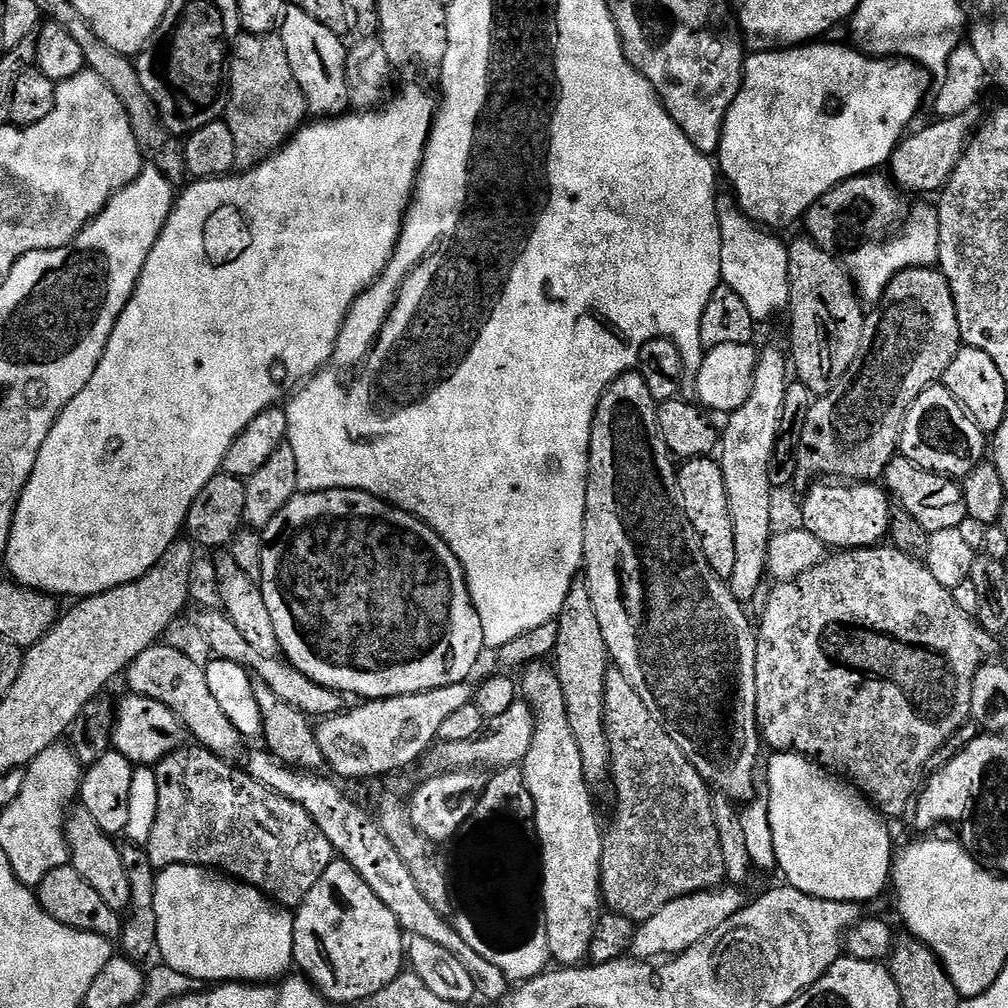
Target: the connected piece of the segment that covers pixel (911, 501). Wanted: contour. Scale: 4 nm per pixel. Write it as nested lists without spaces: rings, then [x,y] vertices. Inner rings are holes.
[[[897,454],[886,466],[882,480],[891,499],[899,507],[914,514],[914,518],[922,522],[922,526],[929,534],[960,528],[963,525],[962,522],[969,519],[962,487],[951,476],[940,476],[936,472],[928,472],[925,468],[920,468],[914,462],[907,460],[905,456]]]

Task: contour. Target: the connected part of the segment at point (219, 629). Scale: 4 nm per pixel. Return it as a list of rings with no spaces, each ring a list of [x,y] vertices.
[[[200,610],[197,613],[197,616],[194,616],[194,622],[202,630],[206,639],[210,641],[210,650],[215,659],[247,666],[254,673],[256,680],[266,682],[266,686],[270,686],[270,690],[274,690],[274,694],[278,694],[283,700],[290,702],[290,706],[302,710],[310,718],[338,716],[345,711],[345,693],[338,692],[335,688],[327,688],[306,678],[306,674],[302,674],[294,665],[282,658],[258,654],[258,650],[254,650],[254,646],[250,646],[250,642],[246,642],[245,636],[239,632],[238,626],[234,626],[234,622],[227,612]]]

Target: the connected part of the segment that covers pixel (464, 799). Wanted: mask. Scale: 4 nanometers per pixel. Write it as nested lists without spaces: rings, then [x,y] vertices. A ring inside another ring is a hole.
[[[454,768],[451,770],[437,771],[437,776],[432,776],[416,793],[408,804],[408,813],[426,838],[430,838],[436,845],[443,845],[443,840],[448,840],[457,835],[462,829],[463,822],[470,819],[479,806],[484,791],[488,788],[488,780],[483,771],[475,768]]]

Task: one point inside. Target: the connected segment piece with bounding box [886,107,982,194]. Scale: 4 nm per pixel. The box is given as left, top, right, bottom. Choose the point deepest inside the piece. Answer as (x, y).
(922, 162)

